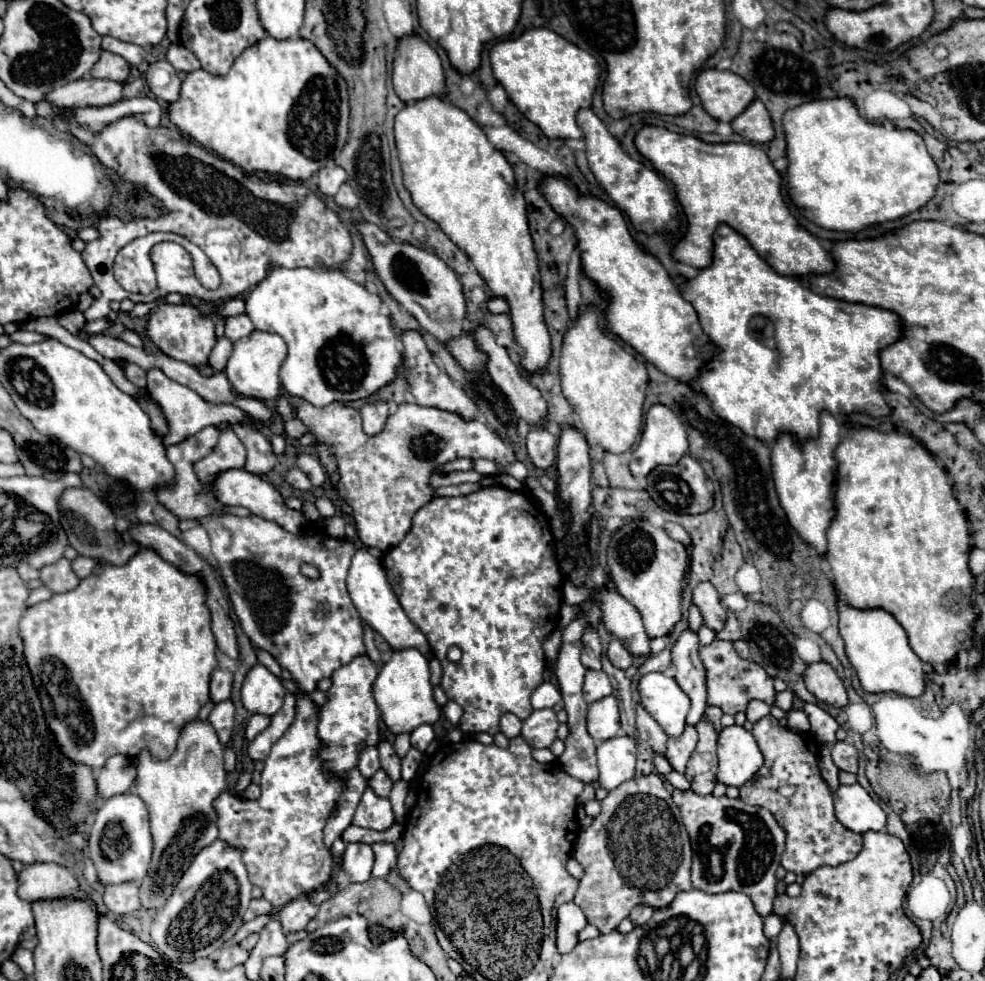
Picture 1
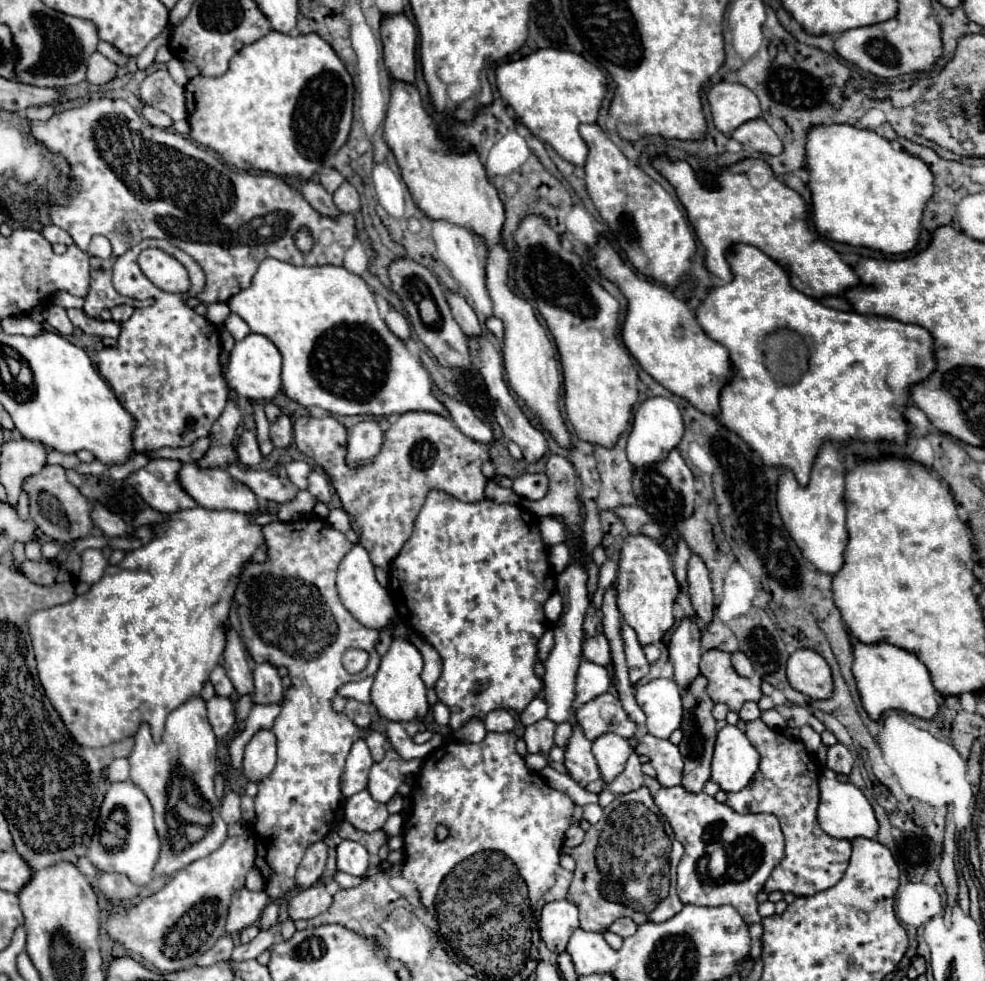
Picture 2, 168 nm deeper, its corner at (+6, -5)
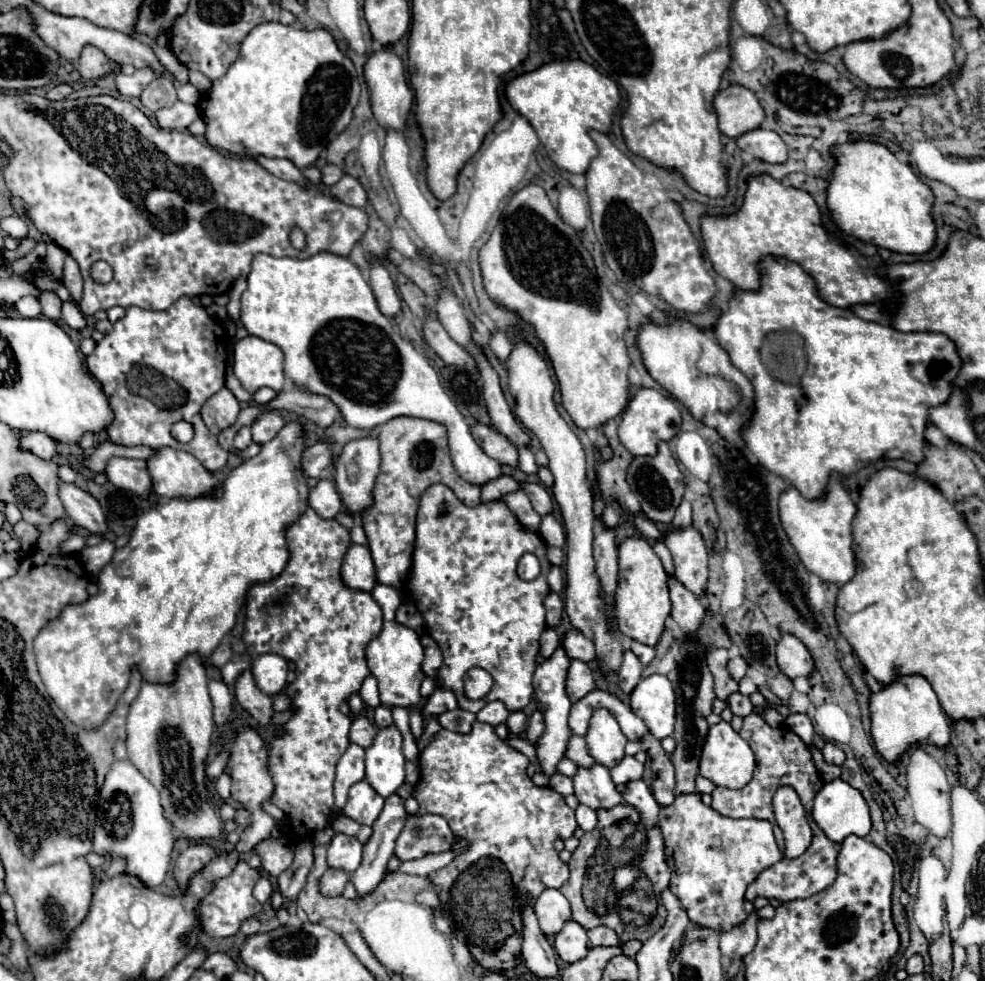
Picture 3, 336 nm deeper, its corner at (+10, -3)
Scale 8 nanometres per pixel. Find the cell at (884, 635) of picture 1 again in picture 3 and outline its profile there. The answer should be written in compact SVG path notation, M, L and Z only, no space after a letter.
M901 675L889 685L883 685L879 691L869 697L871 711L871 735L877 751L885 761L897 761L899 755L913 743L923 741L931 745L949 743L949 723L951 719L939 705L935 691L923 675Z

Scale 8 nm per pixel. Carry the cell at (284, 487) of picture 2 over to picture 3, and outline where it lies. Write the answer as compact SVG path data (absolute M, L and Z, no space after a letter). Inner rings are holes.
M175 303L165 311L149 311L139 307L127 307L123 319L113 325L113 331L107 333L95 347L95 351L85 359L89 373L101 383L105 395L109 397L115 419L107 429L109 439L117 445L135 447L173 447L177 451L187 451L197 457L205 469L221 471L227 465L227 451L217 445L217 437L209 433L201 419L201 407L205 401L215 395L225 385L225 359L227 359L227 343L229 335L223 333L223 327L205 313L203 307L193 305L193 313L189 313L191 305L175 307ZM179 419L193 423L195 437L191 443L181 445L171 437L171 425Z

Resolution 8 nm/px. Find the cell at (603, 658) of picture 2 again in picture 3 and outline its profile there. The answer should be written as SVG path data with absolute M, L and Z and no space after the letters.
M571 629L569 633L565 633L563 643L565 643L565 651L569 651L571 659L579 659L585 663L595 659L595 643L591 639L587 639L581 631Z

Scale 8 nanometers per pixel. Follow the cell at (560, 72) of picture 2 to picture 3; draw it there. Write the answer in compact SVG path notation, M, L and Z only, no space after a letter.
M581 59L551 61L535 71L517 75L505 85L505 97L509 105L521 113L537 131L541 145L551 161L565 171L585 173L595 157L595 143L589 137L589 129L601 133L609 131L613 111L617 109L621 95L619 87L595 67Z

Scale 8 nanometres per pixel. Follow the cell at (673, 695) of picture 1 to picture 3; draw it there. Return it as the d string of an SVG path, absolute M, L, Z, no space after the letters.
M665 675L641 679L631 693L631 709L657 739L671 735L675 723L675 691L671 681Z

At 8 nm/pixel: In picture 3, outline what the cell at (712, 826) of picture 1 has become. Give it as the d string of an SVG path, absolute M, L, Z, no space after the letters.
M687 793L687 795L677 795L671 805L661 807L659 827L665 839L665 857L673 871L669 889L681 901L681 907L685 909L689 921L693 925L707 927L717 933L723 933L733 929L735 925L741 925L747 919L747 913L743 909L747 887L759 877L759 873L763 873L767 867L775 865L783 857L783 853L775 843L771 823L765 819L723 817L711 805L705 805L701 801L701 793Z

